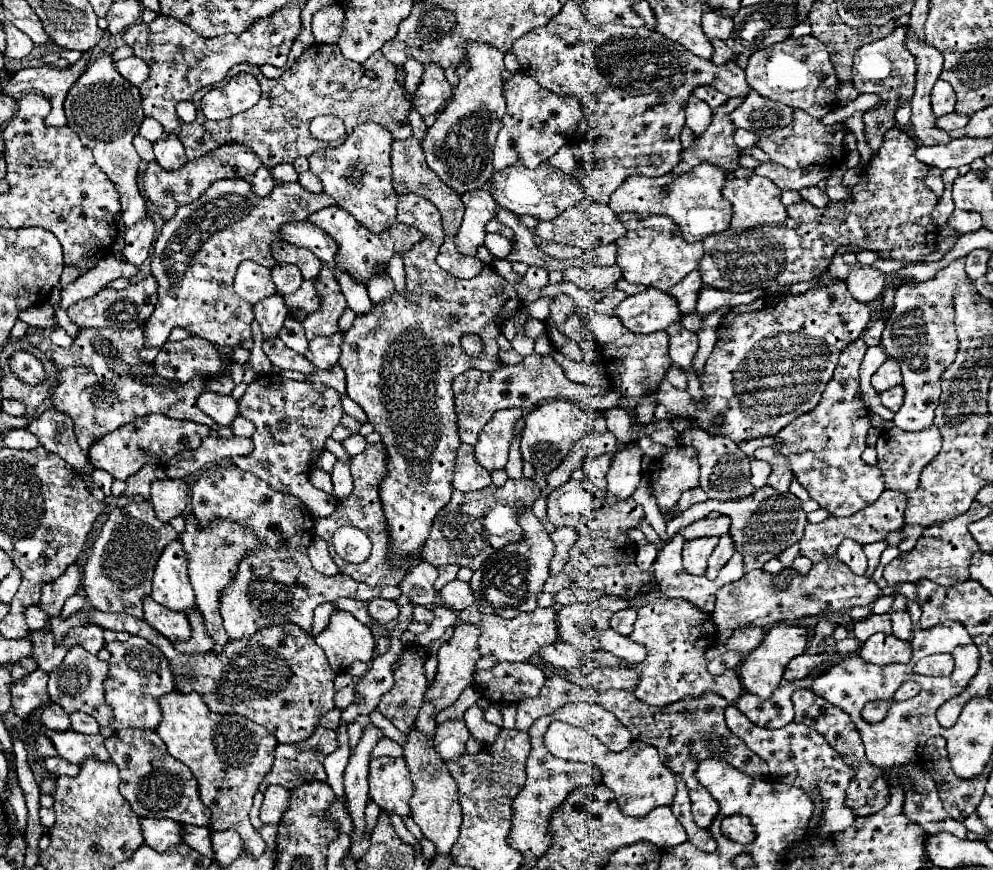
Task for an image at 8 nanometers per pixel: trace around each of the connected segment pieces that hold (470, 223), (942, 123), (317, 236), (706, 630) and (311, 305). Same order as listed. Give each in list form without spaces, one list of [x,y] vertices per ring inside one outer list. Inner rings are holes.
[[[485,189],[469,191],[461,199],[465,203],[465,217],[457,231],[455,243],[463,255],[475,255],[477,247],[485,239],[485,223],[497,215],[497,205],[491,193]]]
[[[953,111],[953,113],[947,113],[947,115],[937,117],[937,127],[945,129],[945,131],[963,129],[963,127],[969,123],[969,117],[971,117],[971,115],[955,115],[955,111]]]
[[[289,223],[281,227],[281,237],[287,243],[313,251],[325,265],[337,271],[337,245],[333,243],[333,239],[329,239],[329,235],[325,235],[325,231],[313,227],[313,223]]]
[[[665,597],[649,599],[637,611],[637,621],[629,637],[647,649],[645,663],[625,663],[623,659],[617,659],[615,655],[609,655],[607,651],[601,651],[601,649],[591,653],[591,657],[603,667],[605,665],[629,667],[637,671],[641,679],[639,679],[639,685],[635,687],[635,695],[647,705],[663,707],[689,695],[701,695],[705,691],[715,691],[731,703],[743,693],[741,681],[735,671],[725,671],[723,675],[709,675],[705,651],[709,651],[711,643],[715,643],[717,627],[713,623],[711,613],[705,613],[699,607],[693,607],[689,601],[665,599]]]
[[[315,279],[303,281],[295,293],[285,295],[285,303],[287,307],[299,307],[299,309],[305,309],[307,313],[317,311],[319,299],[317,299],[317,289],[315,289]]]

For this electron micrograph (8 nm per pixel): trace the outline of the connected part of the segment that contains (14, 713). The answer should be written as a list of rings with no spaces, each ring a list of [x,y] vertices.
[[[37,669],[33,673],[29,673],[27,677],[23,677],[19,683],[11,685],[11,695],[13,695],[13,705],[11,709],[3,715],[5,725],[13,725],[19,729],[19,737],[25,741],[23,735],[23,719],[27,719],[27,715],[37,709],[47,705],[51,699],[47,695],[47,673]]]

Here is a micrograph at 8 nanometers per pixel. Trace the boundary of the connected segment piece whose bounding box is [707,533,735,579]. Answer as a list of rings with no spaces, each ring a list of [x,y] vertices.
[[[729,533],[721,535],[721,537],[719,537],[719,545],[715,547],[715,551],[713,551],[711,557],[709,557],[707,577],[709,577],[709,579],[715,579],[715,577],[717,577],[717,571],[731,559],[733,553],[735,553],[735,547],[733,547],[731,535],[729,535]]]

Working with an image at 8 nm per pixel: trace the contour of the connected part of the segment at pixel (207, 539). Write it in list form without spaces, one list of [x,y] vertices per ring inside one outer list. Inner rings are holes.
[[[195,515],[187,517],[187,527],[179,535],[179,539],[181,539],[181,543],[183,543],[183,547],[189,555],[189,579],[191,579],[191,585],[195,589],[195,605],[205,617],[205,625],[207,625],[209,635],[215,639],[213,651],[221,653],[221,647],[227,643],[227,635],[225,635],[225,629],[223,629],[221,613],[219,613],[219,595],[229,585],[229,581],[233,579],[239,559],[249,549],[257,547],[259,543],[257,543],[257,539],[253,537],[251,531],[241,529],[237,523],[217,521],[209,527],[201,527]]]

